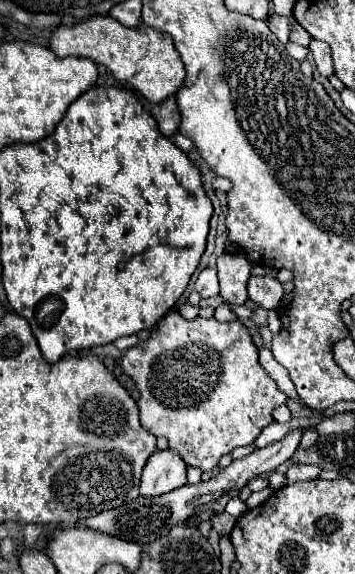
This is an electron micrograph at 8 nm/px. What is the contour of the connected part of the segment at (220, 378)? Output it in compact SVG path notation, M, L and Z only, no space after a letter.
M171 310L149 340L129 348L121 358L121 368L131 376L139 388L141 426L153 436L165 436L171 450L175 450L187 466L209 472L219 466L221 456L231 454L239 446L249 446L261 430L273 422L273 410L285 404L285 396L261 368L257 348L239 320L219 322L215 318L185 320L177 310Z

